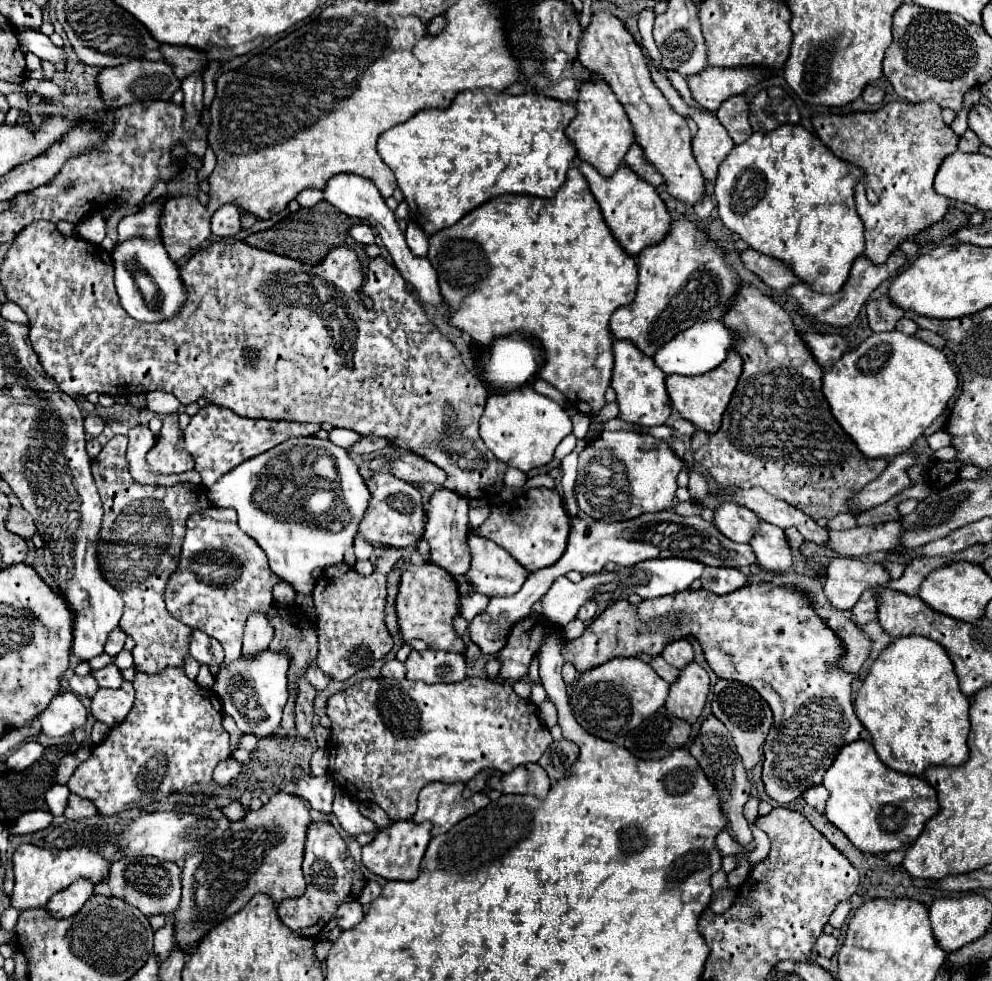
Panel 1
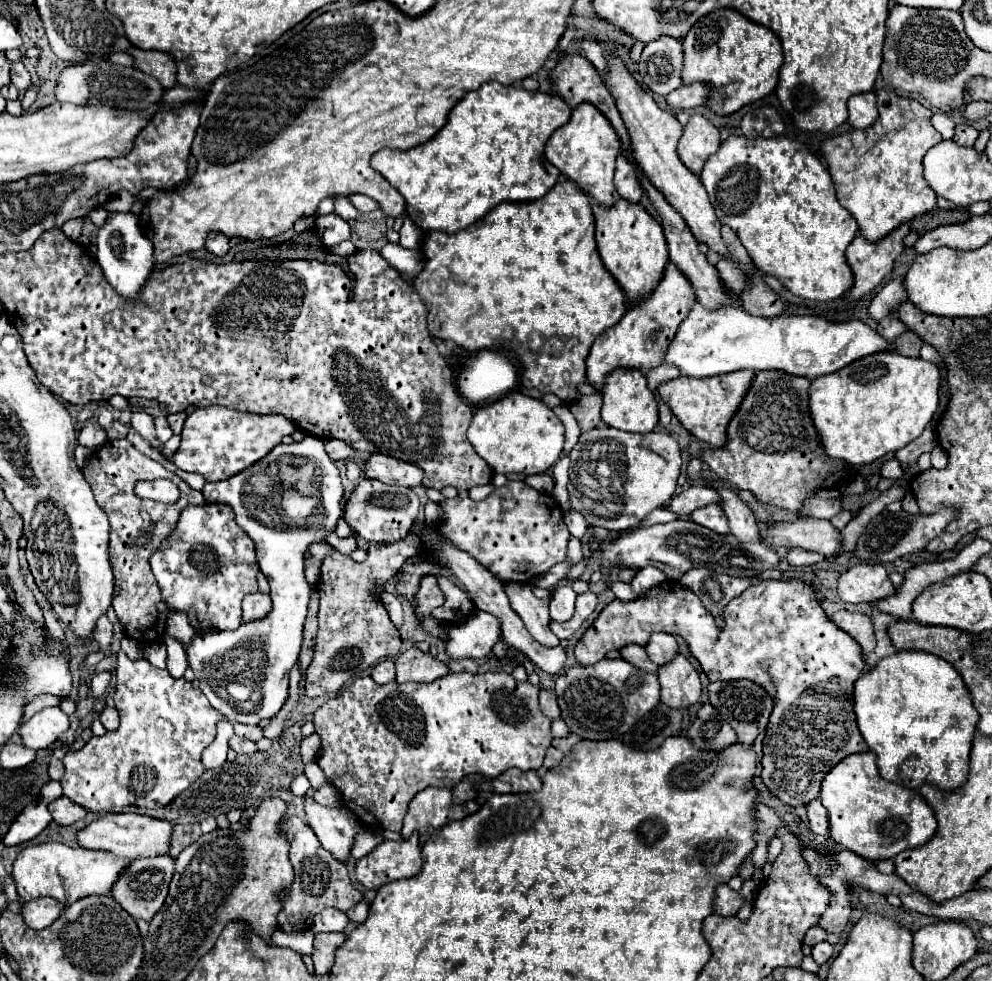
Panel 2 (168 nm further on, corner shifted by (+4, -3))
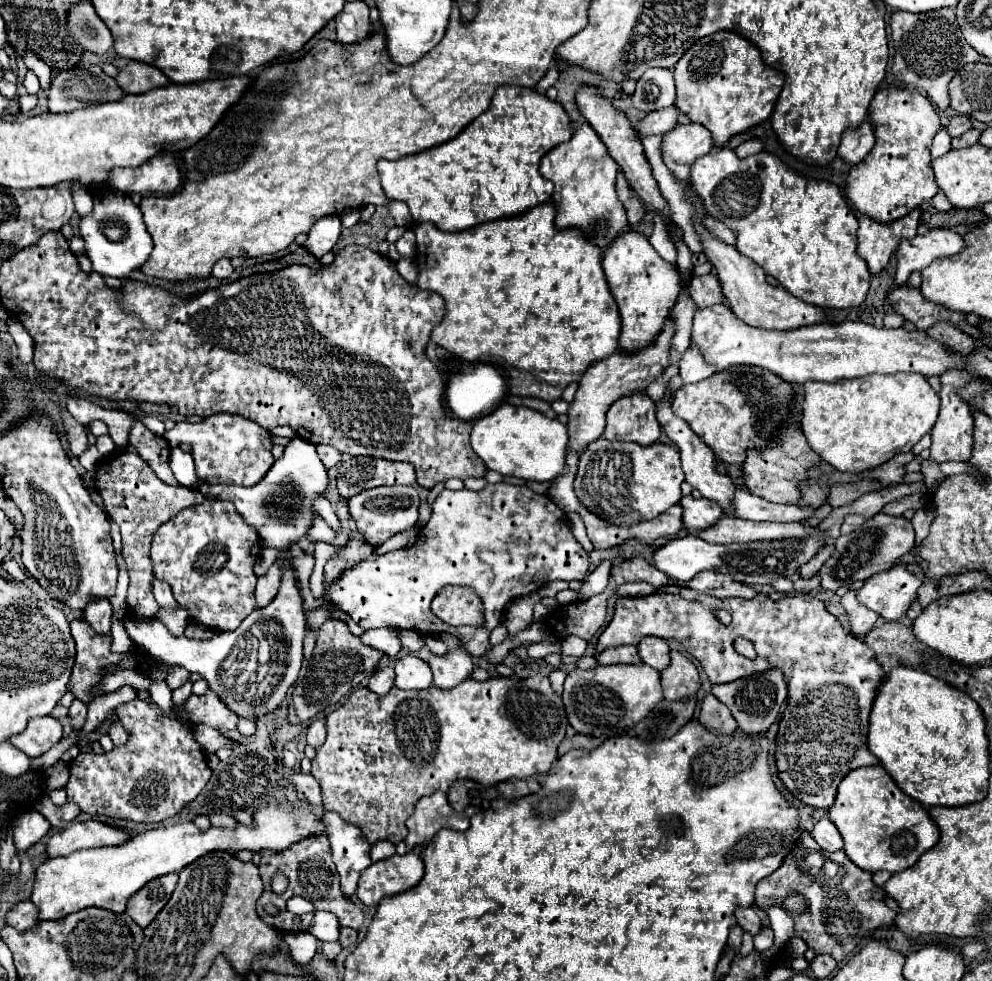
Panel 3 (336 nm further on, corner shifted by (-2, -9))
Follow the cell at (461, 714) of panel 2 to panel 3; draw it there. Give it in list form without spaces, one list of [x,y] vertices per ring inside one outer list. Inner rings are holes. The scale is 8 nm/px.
[[[533,676],[533,678],[517,678],[511,680],[511,678],[489,678],[485,682],[477,682],[473,678],[467,678],[463,680],[461,684],[457,684],[455,688],[451,690],[439,690],[439,688],[429,688],[429,690],[399,690],[399,688],[391,688],[385,696],[379,696],[375,692],[371,692],[369,688],[359,688],[355,690],[349,700],[337,708],[335,712],[331,712],[327,718],[327,740],[323,746],[317,748],[317,756],[313,758],[313,768],[311,768],[311,774],[315,776],[315,780],[319,782],[319,786],[323,788],[323,806],[325,810],[335,810],[341,814],[343,820],[351,822],[351,824],[357,824],[361,826],[365,838],[369,844],[377,842],[377,840],[389,840],[393,844],[401,842],[405,836],[407,836],[407,828],[405,828],[405,820],[413,814],[415,810],[415,804],[423,798],[423,796],[429,796],[437,790],[441,792],[447,792],[451,788],[453,782],[457,780],[477,780],[485,786],[491,786],[491,784],[497,784],[497,782],[503,782],[503,780],[509,780],[509,778],[529,778],[529,776],[535,776],[535,774],[543,774],[551,768],[551,764],[555,762],[555,756],[557,756],[557,746],[559,742],[565,738],[565,728],[567,728],[567,716],[565,716],[565,708],[561,704],[561,698],[553,694],[551,690],[551,684],[549,684],[549,678],[541,678],[541,676]]]

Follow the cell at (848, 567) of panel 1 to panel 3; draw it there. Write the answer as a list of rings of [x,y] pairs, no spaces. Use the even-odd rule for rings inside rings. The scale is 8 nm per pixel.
[[[897,564],[887,572],[867,578],[857,590],[857,600],[885,620],[899,620],[917,596],[919,586],[921,580],[913,576],[905,564]]]

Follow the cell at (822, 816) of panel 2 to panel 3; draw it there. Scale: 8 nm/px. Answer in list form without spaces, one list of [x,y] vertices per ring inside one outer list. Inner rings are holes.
[[[823,816],[823,818],[815,824],[811,836],[813,836],[813,840],[815,840],[823,850],[827,850],[827,852],[835,852],[835,850],[841,850],[841,848],[843,848],[843,838],[841,838],[839,830],[835,828],[835,824],[829,820],[829,816]]]

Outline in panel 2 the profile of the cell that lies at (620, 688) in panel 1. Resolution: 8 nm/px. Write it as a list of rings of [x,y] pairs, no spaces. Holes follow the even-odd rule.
[[[603,658],[589,666],[573,666],[565,674],[557,676],[555,692],[561,708],[561,718],[569,730],[587,740],[619,738],[627,732],[643,714],[659,704],[659,680],[655,674],[637,670],[625,660]]]

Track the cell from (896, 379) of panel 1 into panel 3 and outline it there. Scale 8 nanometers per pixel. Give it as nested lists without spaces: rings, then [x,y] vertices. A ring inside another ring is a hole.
[[[869,374],[863,378],[841,382],[809,382],[805,384],[803,398],[803,434],[811,446],[827,464],[841,472],[865,472],[891,460],[899,452],[911,452],[911,448],[927,434],[939,414],[939,394],[929,386],[925,376],[919,374]]]

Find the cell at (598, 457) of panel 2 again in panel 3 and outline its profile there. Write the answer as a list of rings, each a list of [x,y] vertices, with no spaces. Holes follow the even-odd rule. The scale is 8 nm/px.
[[[597,438],[593,440],[585,452],[579,456],[579,470],[575,476],[575,496],[579,496],[579,502],[589,512],[595,512],[601,520],[607,520],[609,524],[615,526],[633,526],[643,520],[653,520],[655,516],[663,514],[667,508],[675,506],[681,500],[681,482],[685,480],[683,470],[681,470],[681,460],[679,460],[679,450],[655,442],[651,446],[641,446],[635,442],[611,442],[607,438]]]

